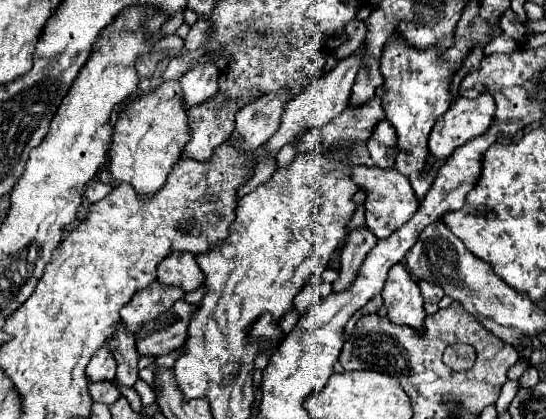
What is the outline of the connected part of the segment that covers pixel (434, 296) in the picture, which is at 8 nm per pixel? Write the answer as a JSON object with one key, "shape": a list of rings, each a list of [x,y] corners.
{"shape":[[[421,280],[421,282],[419,282],[419,288],[421,288],[421,294],[423,294],[425,302],[437,304],[437,302],[443,298],[443,288],[437,286],[437,284],[431,284],[431,282]]]}

